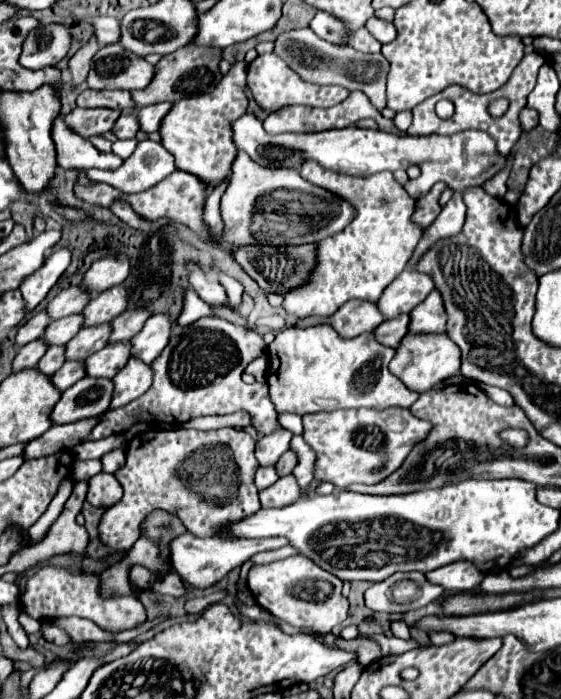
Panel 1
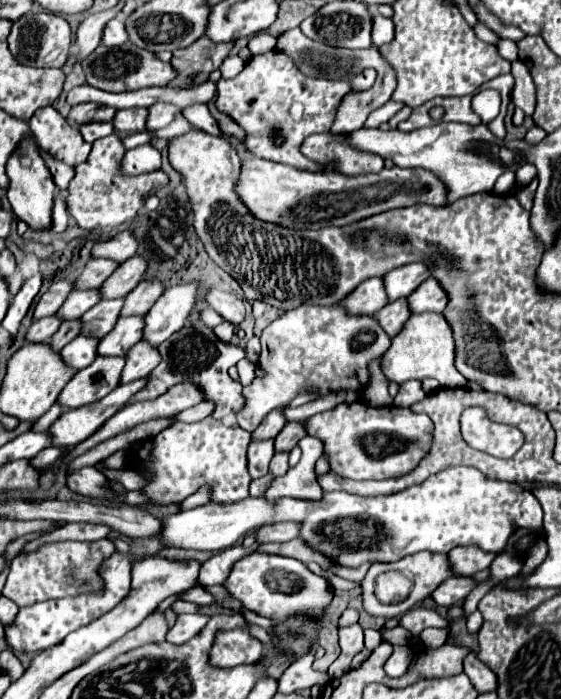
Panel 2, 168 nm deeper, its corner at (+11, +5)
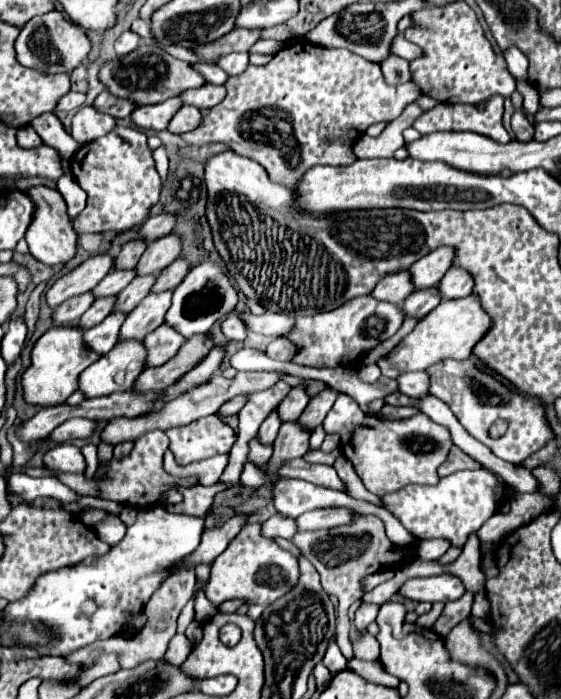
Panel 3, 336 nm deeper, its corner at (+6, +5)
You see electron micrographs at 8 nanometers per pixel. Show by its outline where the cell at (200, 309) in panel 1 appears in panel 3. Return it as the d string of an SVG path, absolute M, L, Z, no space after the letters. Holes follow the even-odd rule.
M233 313L233 315L229 315L223 323L221 323L221 329L223 329L223 333L229 337L229 339L233 339L233 341L245 341L247 339L247 325L243 323L243 319L237 315L237 313Z

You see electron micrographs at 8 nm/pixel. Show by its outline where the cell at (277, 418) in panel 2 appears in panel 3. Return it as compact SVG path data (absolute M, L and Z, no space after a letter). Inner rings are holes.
M297 385L289 391L289 395L279 403L279 415L283 421L297 421L299 415L303 413L303 409L309 403L309 393L305 389L305 385Z

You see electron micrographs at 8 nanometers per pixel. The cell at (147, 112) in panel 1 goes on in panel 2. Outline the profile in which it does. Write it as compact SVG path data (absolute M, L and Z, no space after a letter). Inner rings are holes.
M154 103L148 107L148 119L146 119L146 129L148 131L158 131L172 123L172 119L180 113L180 109L172 103Z

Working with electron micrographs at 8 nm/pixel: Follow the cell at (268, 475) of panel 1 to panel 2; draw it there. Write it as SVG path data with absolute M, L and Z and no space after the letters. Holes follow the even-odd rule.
M274 441L250 443L248 447L248 473L252 479L262 477L268 471L268 463L274 455Z

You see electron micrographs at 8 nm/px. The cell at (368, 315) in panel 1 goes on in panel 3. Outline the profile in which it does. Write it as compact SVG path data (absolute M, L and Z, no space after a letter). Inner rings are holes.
M397 271L393 275L385 275L377 287L373 289L373 297L381 299L381 301L389 301L395 305L403 305L403 299L409 297L415 291L413 281L411 281L411 273L409 271Z

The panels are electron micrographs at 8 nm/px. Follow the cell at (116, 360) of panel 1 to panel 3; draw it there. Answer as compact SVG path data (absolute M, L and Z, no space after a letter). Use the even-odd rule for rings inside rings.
M171 291L149 293L133 313L127 315L121 327L121 339L143 339L149 331L157 329L165 321L165 313L171 303Z

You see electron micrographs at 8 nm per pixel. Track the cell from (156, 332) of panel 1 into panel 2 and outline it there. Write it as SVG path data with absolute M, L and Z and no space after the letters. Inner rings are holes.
M174 285L166 289L154 307L144 315L142 339L150 345L160 345L164 339L184 327L194 299L196 285Z

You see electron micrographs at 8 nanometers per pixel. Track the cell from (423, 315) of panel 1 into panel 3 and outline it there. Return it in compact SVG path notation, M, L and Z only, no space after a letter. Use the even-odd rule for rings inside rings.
M453 267L441 279L439 291L443 293L443 299L457 299L457 297L469 295L473 291L473 285L475 285L475 281L467 269Z

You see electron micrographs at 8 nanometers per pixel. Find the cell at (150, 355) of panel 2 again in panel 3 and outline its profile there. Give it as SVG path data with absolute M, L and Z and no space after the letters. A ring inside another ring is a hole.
M163 323L145 337L147 345L147 367L157 367L177 355L185 337L171 325Z

